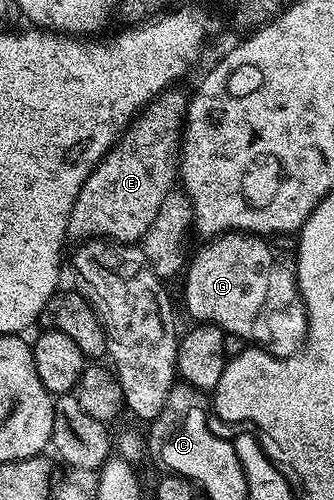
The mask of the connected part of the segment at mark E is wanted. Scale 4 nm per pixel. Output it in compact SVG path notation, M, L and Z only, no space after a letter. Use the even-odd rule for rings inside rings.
M167 89L157 95L137 118L132 131L125 132L121 136L120 144L94 166L88 181L84 181L70 214L68 235L71 240L86 241L93 237L113 239L127 245L137 244L141 240L142 235L155 220L161 202L171 193L173 183L176 183L176 156L179 154L180 140L184 135L184 116L188 102L187 92L178 90Z

